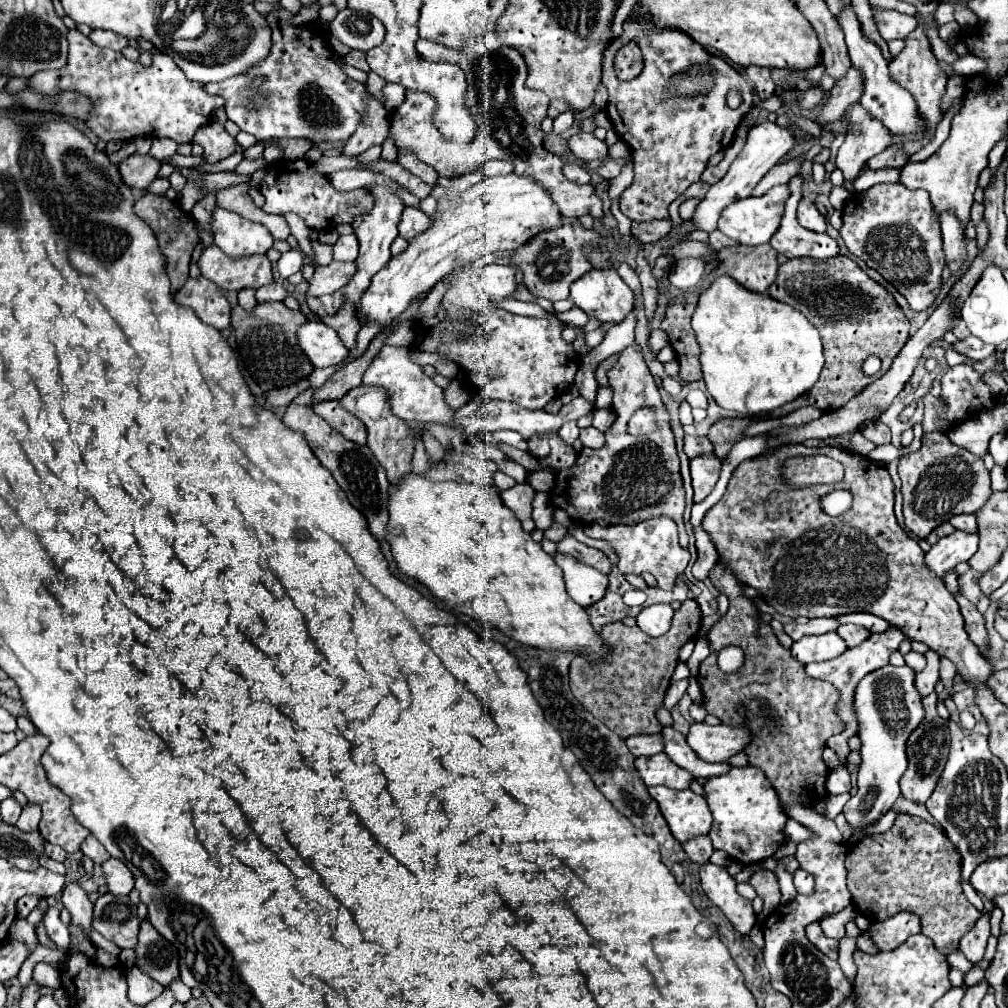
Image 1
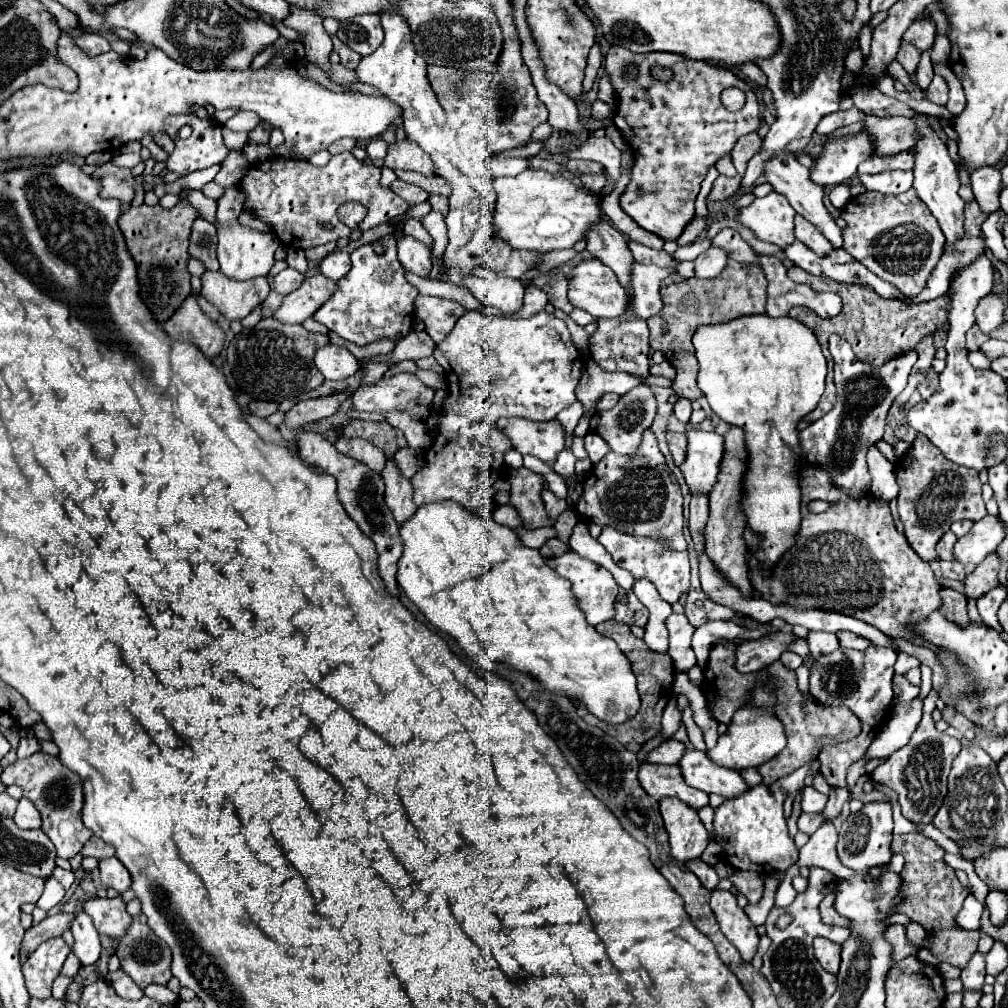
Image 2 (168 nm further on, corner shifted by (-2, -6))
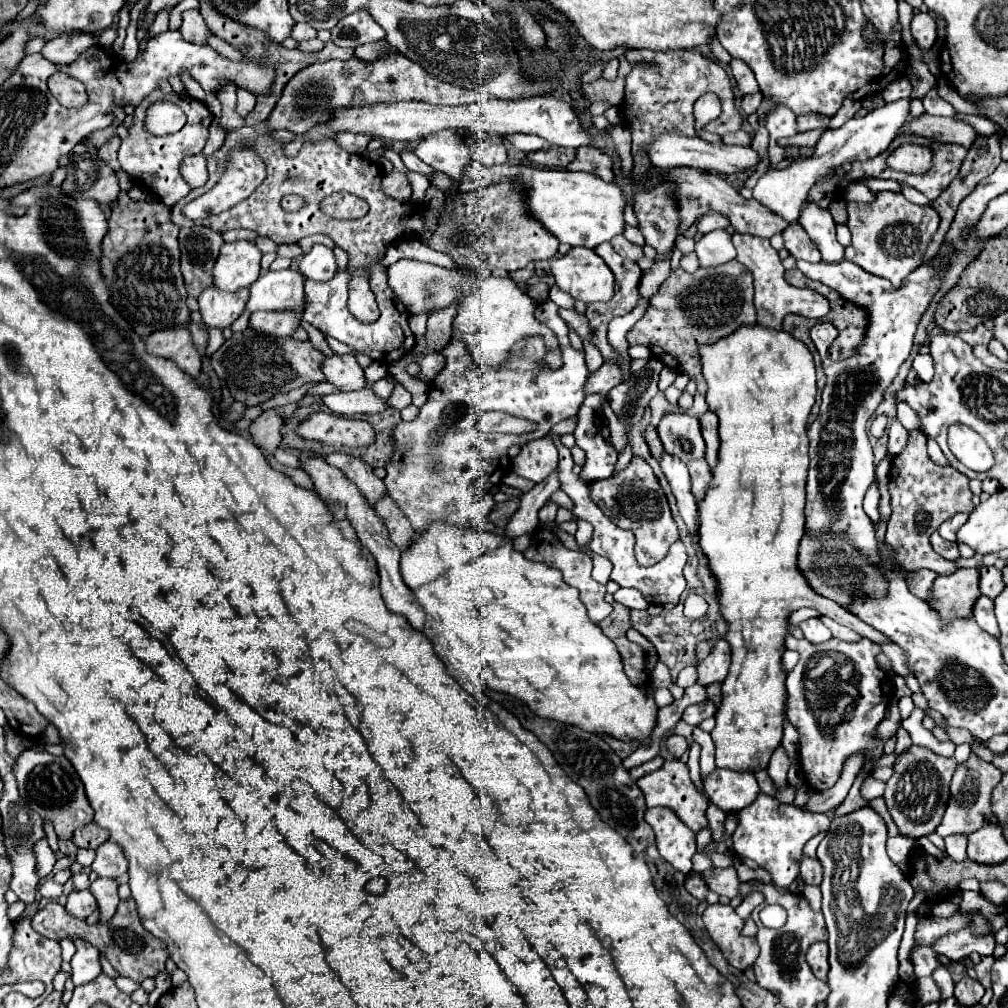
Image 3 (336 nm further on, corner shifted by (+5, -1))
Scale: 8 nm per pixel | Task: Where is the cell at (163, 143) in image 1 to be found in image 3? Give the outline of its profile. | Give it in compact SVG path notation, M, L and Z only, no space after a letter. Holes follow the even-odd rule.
M113 135L105 145L99 147L99 159L103 159L113 171L119 171L121 165L117 161L117 152L121 144L121 139L117 135Z

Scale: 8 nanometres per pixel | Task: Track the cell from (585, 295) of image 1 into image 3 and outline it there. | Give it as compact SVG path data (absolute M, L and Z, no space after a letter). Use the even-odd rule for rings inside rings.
M571 247L569 253L553 259L551 261L551 273L555 277L555 283L563 291L567 291L573 299L579 299L583 303L609 301L613 297L613 273L605 265L605 261L589 247Z

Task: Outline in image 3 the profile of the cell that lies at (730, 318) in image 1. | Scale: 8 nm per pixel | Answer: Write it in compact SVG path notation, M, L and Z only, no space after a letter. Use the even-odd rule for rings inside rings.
M761 325L739 327L733 335L719 339L701 349L703 375L707 379L707 405L719 417L721 451L717 467L711 469L711 481L701 503L697 503L699 519L699 547L707 557L711 575L717 581L715 599L723 621L727 623L725 641L731 647L731 667L721 685L721 705L715 715L715 729L711 731L715 743L715 763L721 769L757 773L767 769L773 751L783 739L785 719L785 669L781 655L785 653L785 635L789 615L801 607L827 611L831 619L853 629L861 637L875 643L891 643L885 635L861 623L855 615L841 609L835 601L817 595L797 571L797 547L805 535L805 481L809 467L809 439L807 419L815 403L815 363L805 343L799 343L785 331L765 329Z

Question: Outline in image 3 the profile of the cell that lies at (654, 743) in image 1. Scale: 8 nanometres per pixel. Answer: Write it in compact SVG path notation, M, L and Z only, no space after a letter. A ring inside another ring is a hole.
M671 735L669 739L667 739L667 749L669 749L669 753L675 757L675 759L681 759L681 755L687 751L687 741L685 741L685 737L679 737L679 735Z

